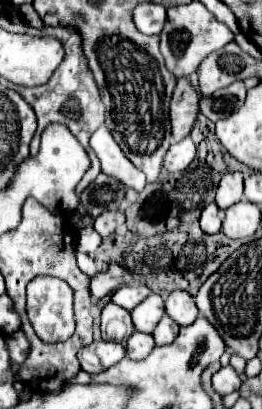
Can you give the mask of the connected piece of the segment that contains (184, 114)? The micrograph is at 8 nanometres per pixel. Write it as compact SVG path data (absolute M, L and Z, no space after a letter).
M178 79L178 85L170 101L170 123L174 141L180 141L190 135L196 115L198 115L198 93L186 79Z

